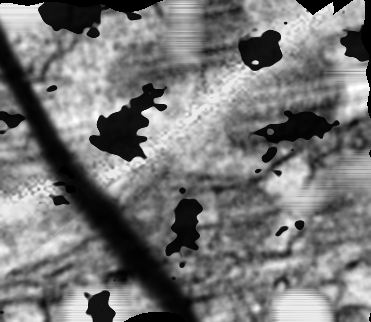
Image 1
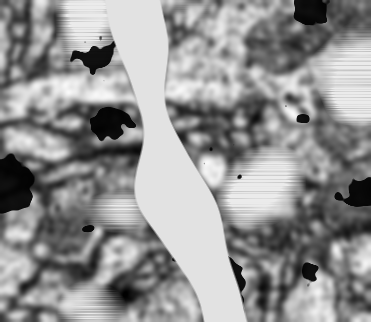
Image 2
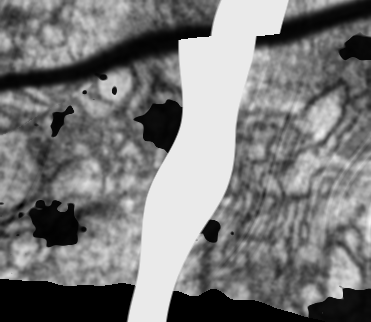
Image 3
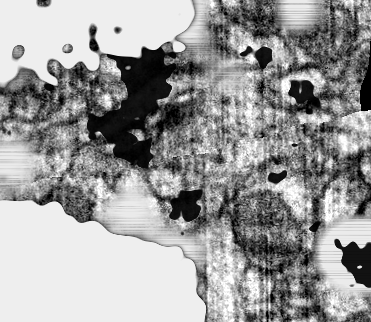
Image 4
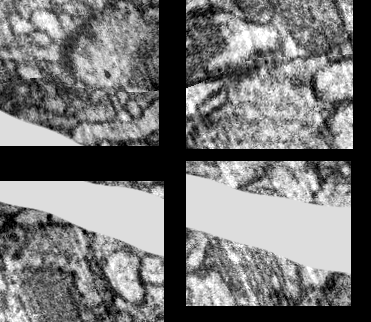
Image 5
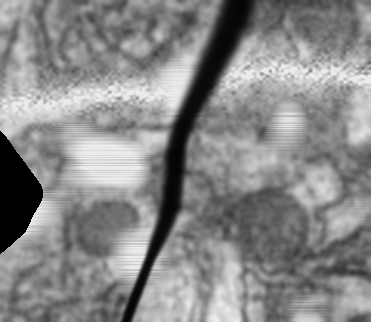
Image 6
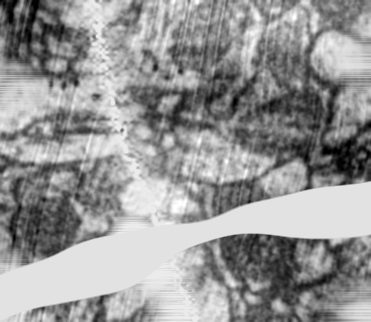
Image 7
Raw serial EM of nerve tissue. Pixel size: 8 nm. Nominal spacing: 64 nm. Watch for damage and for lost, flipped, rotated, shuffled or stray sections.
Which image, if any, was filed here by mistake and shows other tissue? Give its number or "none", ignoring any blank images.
none

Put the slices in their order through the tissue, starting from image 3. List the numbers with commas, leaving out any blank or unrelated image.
3, 1, 2, 7, 6, 5, 4

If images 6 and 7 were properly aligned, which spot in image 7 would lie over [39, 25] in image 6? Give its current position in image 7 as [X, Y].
[8, 15]

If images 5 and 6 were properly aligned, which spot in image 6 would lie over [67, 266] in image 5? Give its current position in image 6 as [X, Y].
[132, 201]

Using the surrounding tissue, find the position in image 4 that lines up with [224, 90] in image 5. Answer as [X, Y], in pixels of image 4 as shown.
[188, 89]

